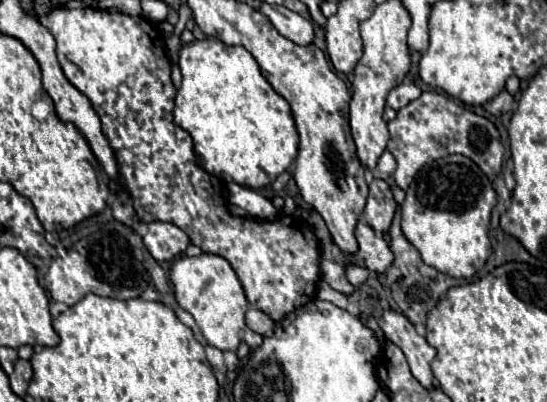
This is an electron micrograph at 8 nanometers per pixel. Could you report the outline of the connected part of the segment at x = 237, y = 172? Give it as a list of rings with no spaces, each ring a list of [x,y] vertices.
[[[197,40],[195,44],[185,44],[179,56],[179,68],[183,74],[183,84],[175,96],[175,124],[179,124],[181,128],[185,128],[189,132],[189,136],[193,138],[193,146],[195,146],[195,154],[197,154],[197,162],[203,170],[207,170],[209,174],[215,172],[215,176],[219,176],[225,182],[237,182],[239,186],[249,186],[249,188],[263,188],[275,182],[277,176],[281,176],[297,158],[297,144],[299,144],[299,136],[295,136],[295,124],[291,124],[291,112],[287,112],[287,102],[281,96],[275,96],[275,90],[271,88],[271,84],[261,76],[259,66],[255,62],[255,58],[243,48],[243,46],[227,46],[221,40]]]

